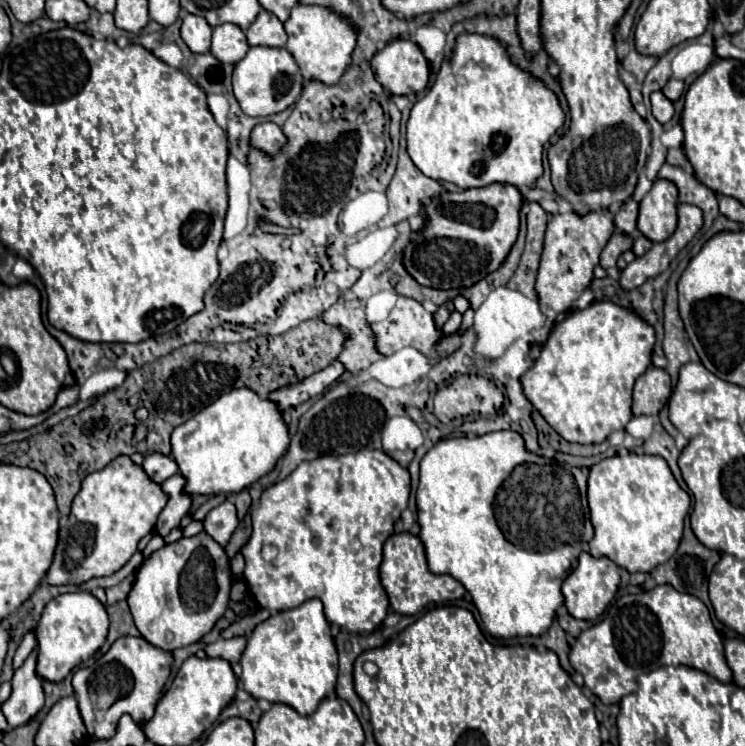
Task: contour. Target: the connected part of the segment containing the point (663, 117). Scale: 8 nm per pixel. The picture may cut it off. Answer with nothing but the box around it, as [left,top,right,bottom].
[650,92,674,124]

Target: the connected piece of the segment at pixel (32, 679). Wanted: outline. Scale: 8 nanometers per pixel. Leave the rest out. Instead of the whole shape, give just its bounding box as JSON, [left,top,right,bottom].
[2,648,44,728]

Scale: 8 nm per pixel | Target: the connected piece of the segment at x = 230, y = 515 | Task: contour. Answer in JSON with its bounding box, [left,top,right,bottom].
[204,500,238,548]

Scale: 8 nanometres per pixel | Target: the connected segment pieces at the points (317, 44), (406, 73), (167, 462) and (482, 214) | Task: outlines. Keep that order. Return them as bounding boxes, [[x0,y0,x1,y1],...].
[[284,4,356,84],[372,40,430,94],[142,454,178,484],[404,184,524,288]]

